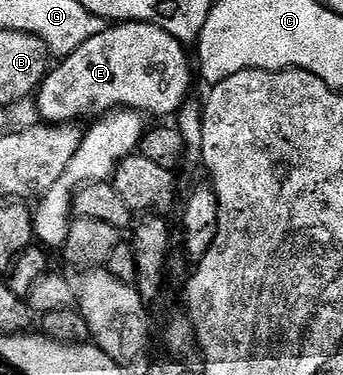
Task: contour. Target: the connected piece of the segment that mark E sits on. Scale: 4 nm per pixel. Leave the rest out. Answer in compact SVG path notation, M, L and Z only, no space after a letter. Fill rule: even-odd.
M121 22L112 24L105 28L101 34L94 36L94 40L86 40L86 44L82 44L82 48L78 48L78 52L74 52L70 56L60 58L55 63L54 68L49 69L48 74L44 77L43 84L40 85L38 93L35 95L34 103L40 109L40 114L45 123L48 124L76 124L81 120L79 118L88 118L87 120L96 120L101 116L112 113L113 110L127 108L129 110L138 110L145 115L151 114L172 114L184 109L189 101L188 93L192 90L192 70L188 67L188 54L185 43L179 42L174 36L170 36L170 32L166 32L161 26L155 26L153 22Z

